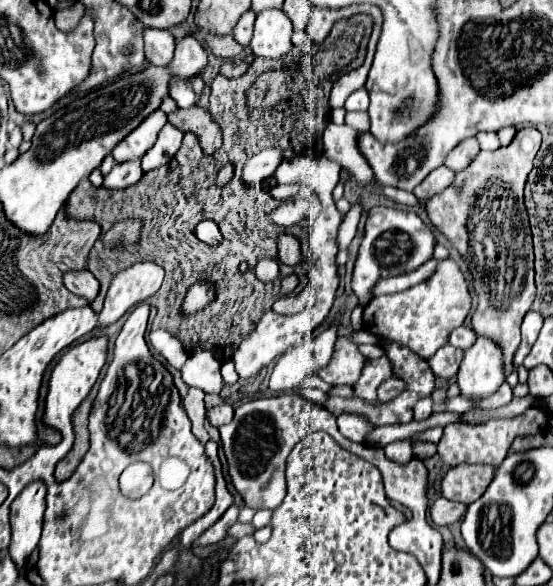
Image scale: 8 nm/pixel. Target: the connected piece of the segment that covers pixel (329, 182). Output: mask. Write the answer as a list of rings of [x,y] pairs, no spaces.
[[[320,156],[320,158],[284,160],[276,170],[274,178],[278,182],[298,182],[300,186],[308,186],[312,194],[318,198],[322,210],[322,204],[334,204],[332,190],[338,184],[338,174],[340,164],[332,162],[326,156]]]

